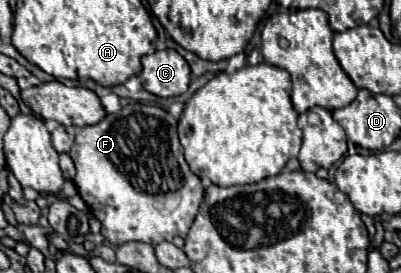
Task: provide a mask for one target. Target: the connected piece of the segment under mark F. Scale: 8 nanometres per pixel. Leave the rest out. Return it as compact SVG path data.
M137 102L121 108L119 114L107 114L99 124L85 126L77 132L71 158L77 168L75 186L95 218L103 222L103 236L111 244L119 246L139 240L157 246L163 240L171 242L175 236L187 236L203 200L203 184L183 158L183 148L177 138L177 120L167 110Z

